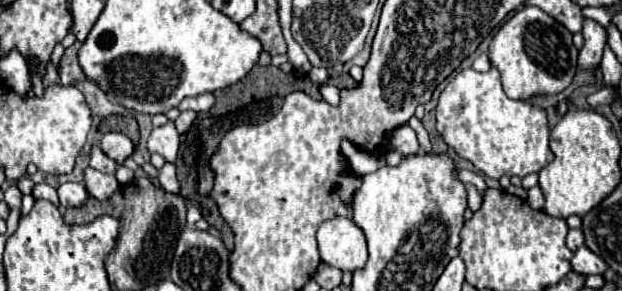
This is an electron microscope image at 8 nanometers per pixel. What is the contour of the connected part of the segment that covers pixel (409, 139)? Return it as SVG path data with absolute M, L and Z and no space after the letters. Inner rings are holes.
M408 125L400 127L400 129L396 131L396 135L392 137L388 149L390 149L390 151L396 149L396 151L400 151L400 153L404 153L404 155L416 155L416 153L420 151L420 147L418 147L418 139L416 139L416 133L414 133Z

